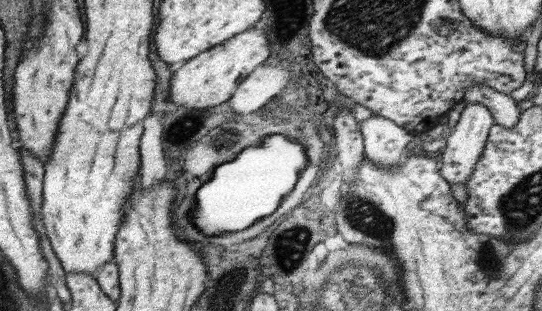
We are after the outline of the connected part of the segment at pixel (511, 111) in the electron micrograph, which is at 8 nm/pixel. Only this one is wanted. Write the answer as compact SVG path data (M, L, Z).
M487 83L471 85L464 95L464 100L467 105L483 104L491 110L497 125L509 128L519 123L523 113L511 96L505 95L504 92L498 91Z

